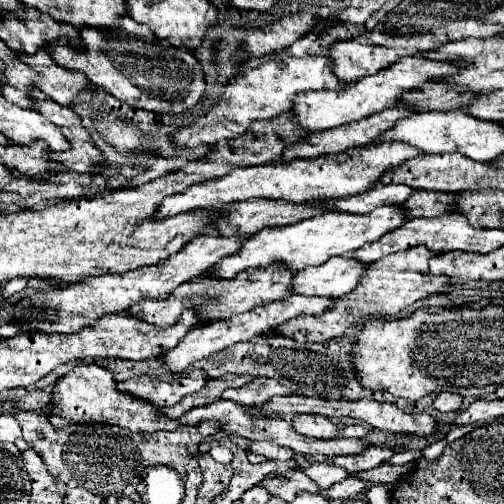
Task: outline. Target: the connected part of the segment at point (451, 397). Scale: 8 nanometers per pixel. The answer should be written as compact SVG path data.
M438 393L434 399L434 409L440 413L450 413L450 411L460 411L462 409L462 397L456 393Z

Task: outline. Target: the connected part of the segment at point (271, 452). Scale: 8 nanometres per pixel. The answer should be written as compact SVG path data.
M252 441L252 443L248 445L248 451L256 453L256 455L264 455L266 459L280 459L280 461L288 461L288 459L292 459L292 455L294 455L292 449L280 447L280 445L274 443L274 441Z

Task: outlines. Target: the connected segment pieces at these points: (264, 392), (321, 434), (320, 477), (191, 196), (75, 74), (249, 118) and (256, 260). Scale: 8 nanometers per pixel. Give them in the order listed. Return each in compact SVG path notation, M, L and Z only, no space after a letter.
M256 377L252 383L246 383L238 389L226 389L222 399L230 399L240 405L266 405L272 397L286 397L290 395L292 389L280 385L274 379L268 377Z
M294 415L292 417L294 431L306 435L306 437L318 437L318 439L334 439L340 435L340 429L336 423L322 415Z
M294 455L294 461L298 463L298 467L314 481L320 485L320 489L328 489L330 485L342 481L348 477L346 469L342 467L336 467L336 465L328 465L328 463L310 463L306 461L304 455Z
M386 141L386 143L368 145L368 147L354 147L338 155L322 155L316 159L292 159L290 163L276 161L276 163L256 165L256 167L238 167L220 179L198 183L186 189L186 193L166 197L158 213L160 217L164 217L164 215L186 213L186 211L200 209L200 207L218 209L232 201L246 201L254 197L284 199L284 201L294 201L294 203L304 203L312 199L352 197L352 195L372 189L388 169L402 165L408 159L416 159L420 155L424 153L416 149L414 145L408 145L402 141Z
M38 51L34 55L24 55L24 53L18 55L40 75L38 89L44 91L46 97L54 99L64 107L74 107L74 99L84 89L92 87L84 73L58 65L46 51Z
M274 55L270 61L244 69L236 79L232 79L222 93L218 105L200 117L196 123L176 131L172 135L176 147L196 147L196 145L216 145L218 141L236 139L240 137L252 121L258 119L274 119L280 113L286 113L292 109L296 97L306 91L320 91L320 89L332 89L340 91L346 89L346 83L342 83L334 71L332 71L332 59L330 57L288 57L288 55Z
M386 205L366 215L334 211L334 213L324 213L312 219L304 219L294 225L262 229L260 233L248 237L238 253L218 261L212 269L212 275L220 279L230 279L248 267L262 267L274 261L284 261L290 269L302 271L308 265L322 265L326 259L334 255L348 255L366 243L378 241L384 233L402 227L406 221L410 221L410 211L404 205Z

